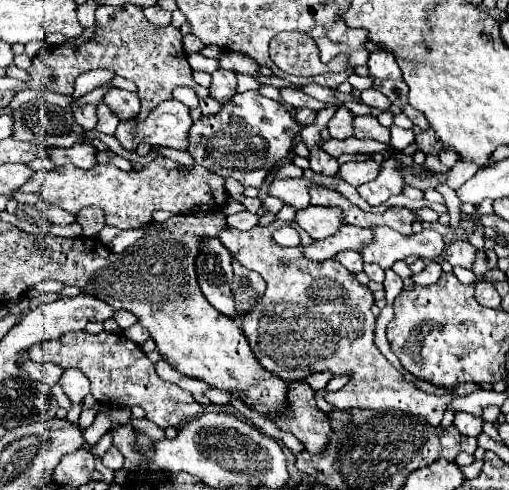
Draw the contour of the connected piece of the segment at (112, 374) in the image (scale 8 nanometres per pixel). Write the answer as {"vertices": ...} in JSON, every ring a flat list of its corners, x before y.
{"vertices":[[70,332,60,336,58,340,34,344,30,350,32,362,52,362,60,368,78,368,82,370,90,382,92,382,92,396,102,402,108,408,132,408,140,406,146,412,146,418,158,424,160,428,174,426,196,418,200,412,204,412,204,406,198,404,190,392,182,390,176,384,164,382,156,370,150,358,140,350,138,344,124,338,122,334,110,332]]}

